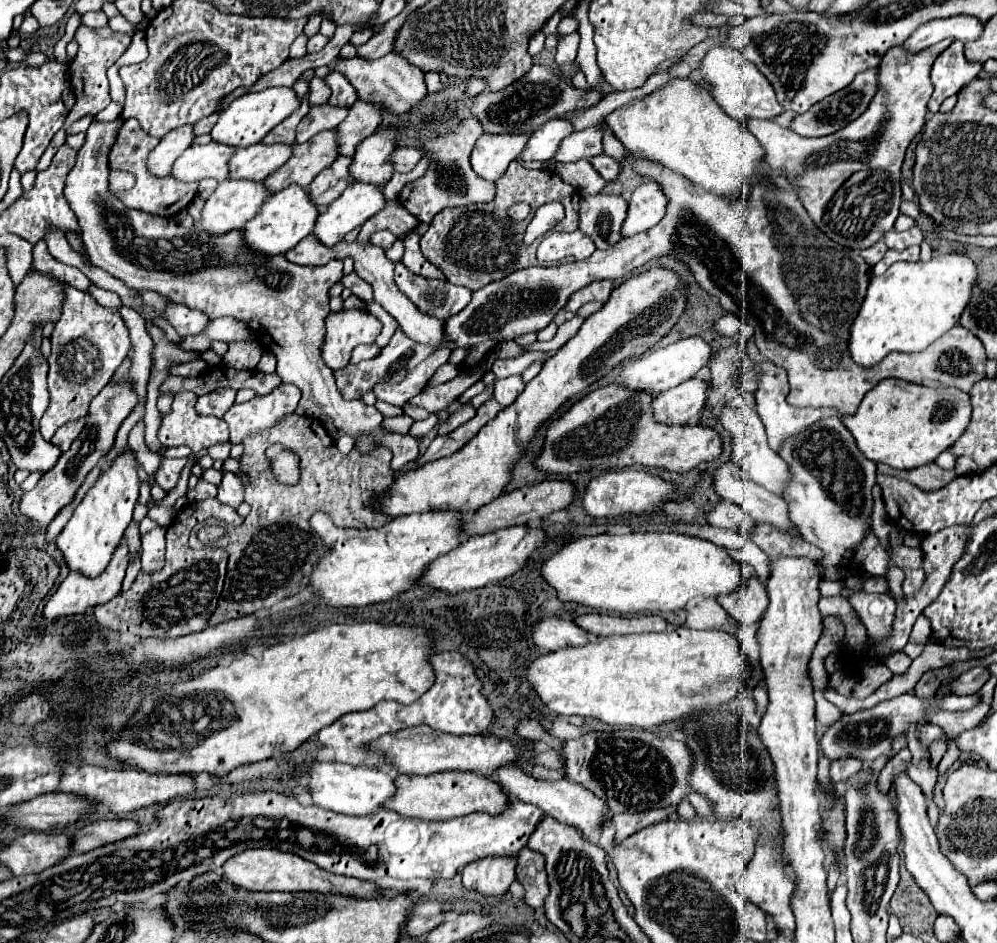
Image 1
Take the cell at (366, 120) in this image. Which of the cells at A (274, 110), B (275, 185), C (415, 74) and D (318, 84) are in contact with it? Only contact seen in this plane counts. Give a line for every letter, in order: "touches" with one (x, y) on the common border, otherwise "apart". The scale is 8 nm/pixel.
A: apart
B: touches (334, 143)
C: touches (372, 103)
D: apart

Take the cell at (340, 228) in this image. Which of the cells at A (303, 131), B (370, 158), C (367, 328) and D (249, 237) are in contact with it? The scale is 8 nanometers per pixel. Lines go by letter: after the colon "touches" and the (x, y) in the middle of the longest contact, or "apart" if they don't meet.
A: apart
B: touches (367, 182)
C: apart
D: touches (315, 221)

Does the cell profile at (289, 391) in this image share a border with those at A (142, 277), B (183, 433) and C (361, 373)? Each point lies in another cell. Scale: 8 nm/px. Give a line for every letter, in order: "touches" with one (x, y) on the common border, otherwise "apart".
A: touches (298, 388)
B: touches (227, 427)
C: apart

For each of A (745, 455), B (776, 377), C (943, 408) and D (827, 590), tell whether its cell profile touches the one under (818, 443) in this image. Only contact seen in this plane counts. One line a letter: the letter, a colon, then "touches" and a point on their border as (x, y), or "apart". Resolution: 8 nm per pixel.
A: touches (789, 471)
B: touches (801, 430)
C: touches (856, 443)
D: touches (830, 580)

